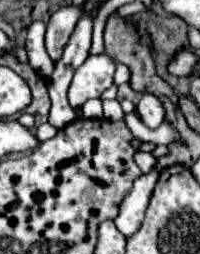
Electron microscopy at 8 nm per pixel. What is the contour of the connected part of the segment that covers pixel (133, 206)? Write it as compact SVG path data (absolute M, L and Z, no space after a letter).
M152 167L148 173L140 175L134 181L134 187L126 193L126 199L122 199L122 207L118 209L118 215L116 215L116 227L124 237L134 235L142 225L144 211L148 207L156 179L158 179L158 169Z

